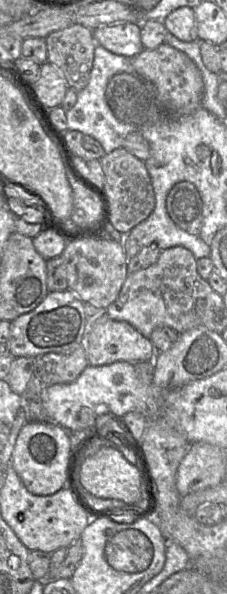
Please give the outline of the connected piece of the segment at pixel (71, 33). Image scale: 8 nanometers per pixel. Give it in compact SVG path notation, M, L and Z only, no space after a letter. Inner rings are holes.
M72 24L46 38L47 61L62 72L68 86L80 92L89 82L96 42L93 30Z

